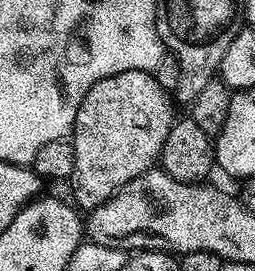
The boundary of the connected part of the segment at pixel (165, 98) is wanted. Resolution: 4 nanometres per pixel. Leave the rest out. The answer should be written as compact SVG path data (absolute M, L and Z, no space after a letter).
M126 71L113 77L105 77L97 81L97 85L89 89L89 93L85 93L81 109L77 109L73 132L75 173L69 183L72 195L70 198L80 212L96 211L126 183L133 181L133 177L141 177L141 173L152 170L160 162L165 137L169 137L173 122L171 103L173 104L172 96L165 89L161 89L161 85L157 85L154 74L149 71Z

